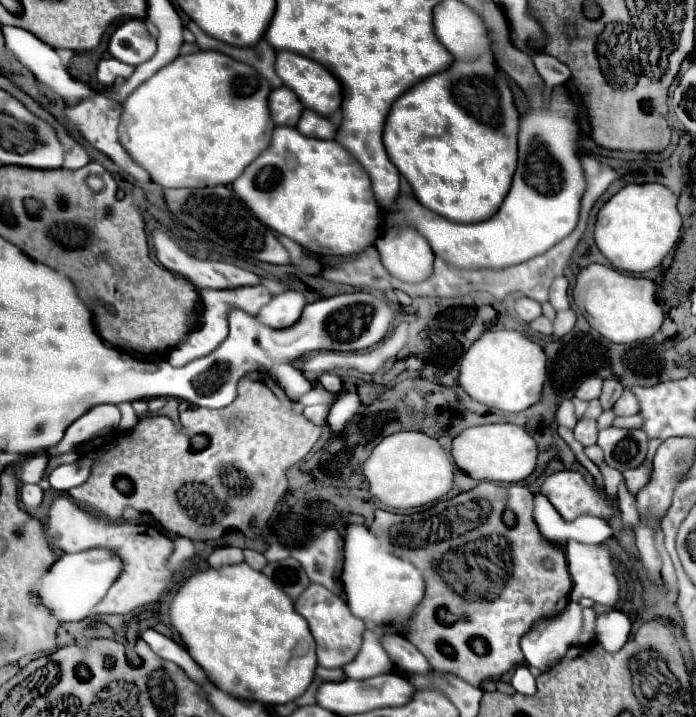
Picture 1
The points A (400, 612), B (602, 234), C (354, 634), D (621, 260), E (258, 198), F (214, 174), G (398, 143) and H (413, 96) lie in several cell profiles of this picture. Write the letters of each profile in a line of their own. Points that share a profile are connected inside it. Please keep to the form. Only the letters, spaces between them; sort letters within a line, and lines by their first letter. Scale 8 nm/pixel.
A
B D
C
E
F
G H

